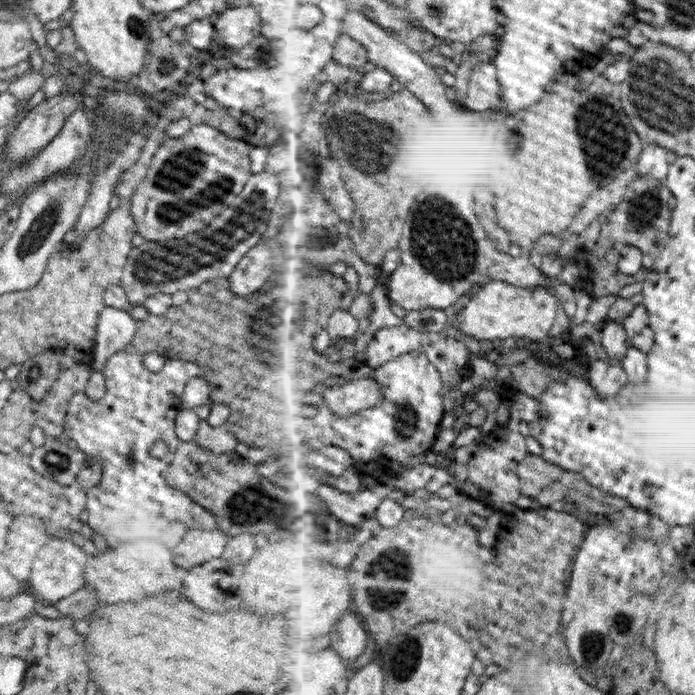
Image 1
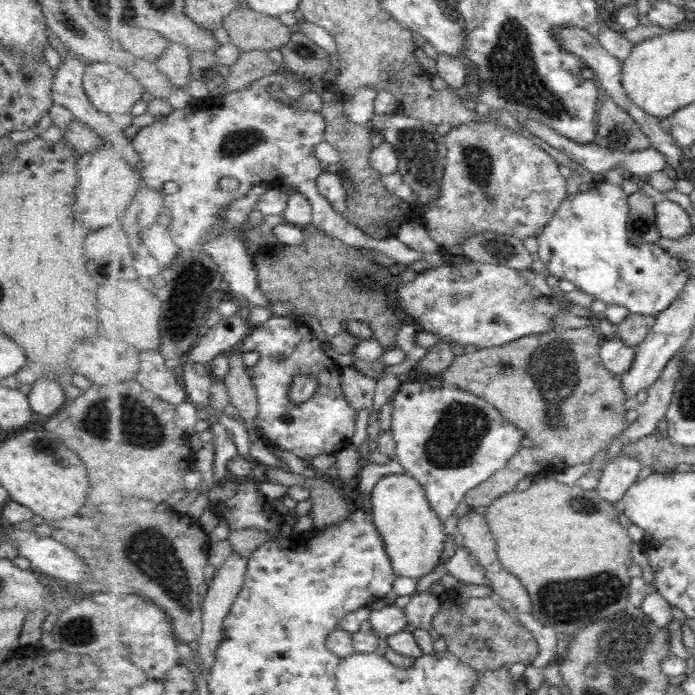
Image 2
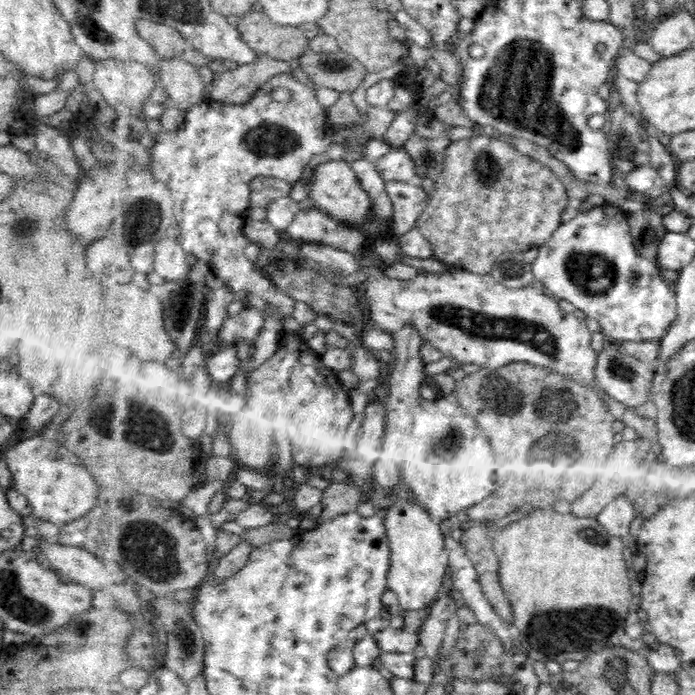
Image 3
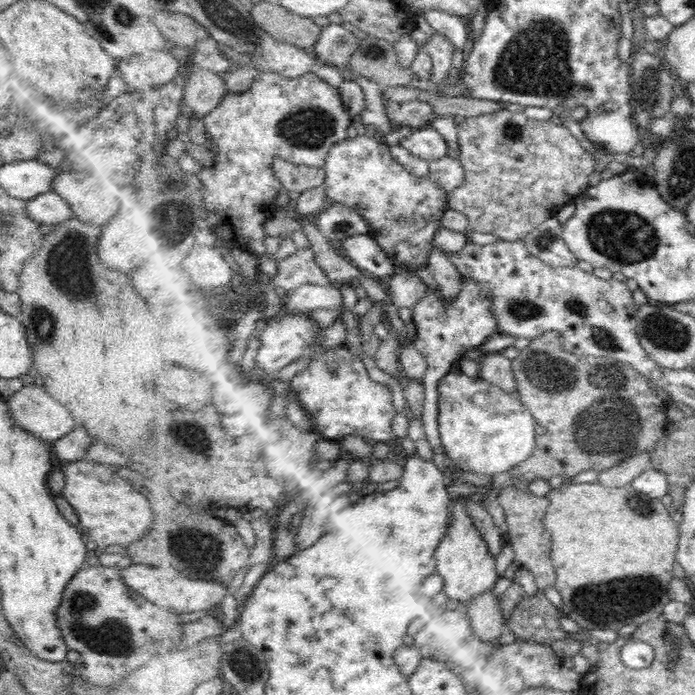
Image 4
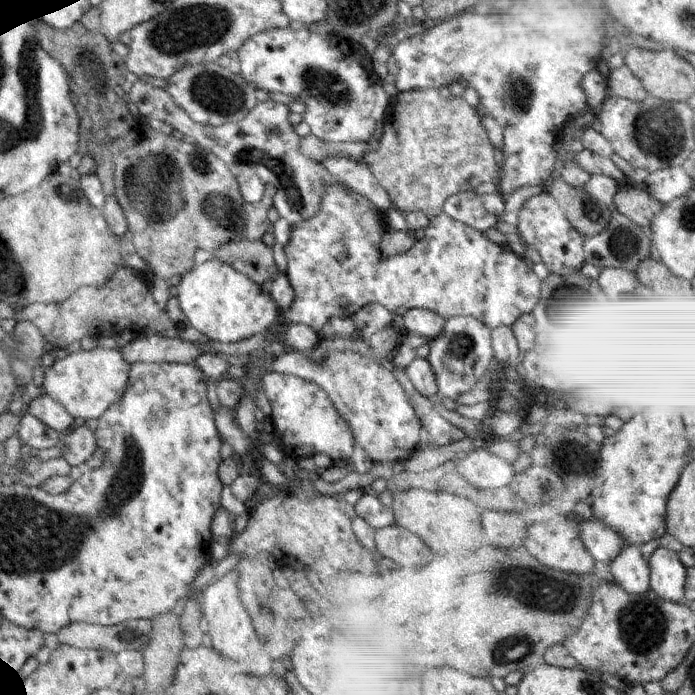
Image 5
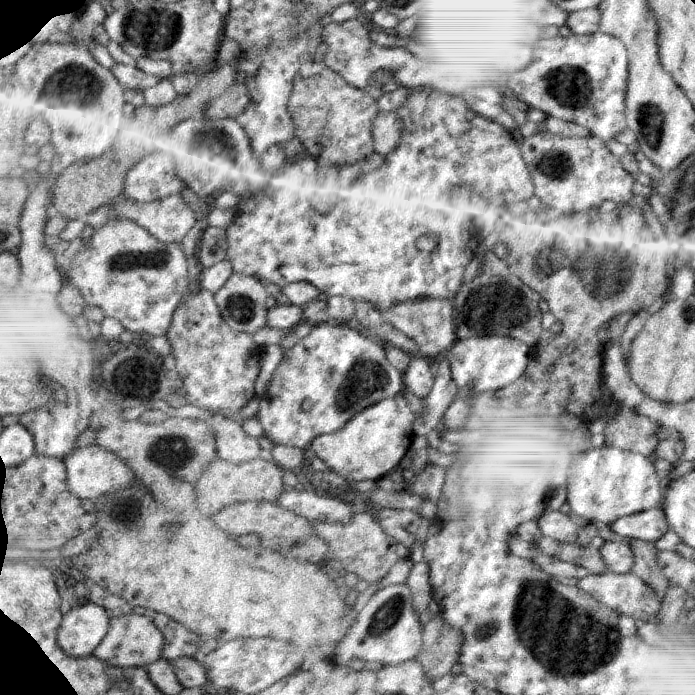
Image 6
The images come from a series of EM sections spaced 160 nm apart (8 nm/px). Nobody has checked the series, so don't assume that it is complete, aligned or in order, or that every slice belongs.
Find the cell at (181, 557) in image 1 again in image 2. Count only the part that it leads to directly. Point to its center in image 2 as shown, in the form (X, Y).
(158, 238)

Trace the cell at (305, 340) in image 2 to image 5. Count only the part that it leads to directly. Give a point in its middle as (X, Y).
(305, 423)

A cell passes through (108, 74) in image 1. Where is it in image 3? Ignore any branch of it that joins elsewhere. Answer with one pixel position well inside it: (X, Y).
(689, 92)

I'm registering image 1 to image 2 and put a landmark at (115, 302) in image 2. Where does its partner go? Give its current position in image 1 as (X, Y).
(274, 583)

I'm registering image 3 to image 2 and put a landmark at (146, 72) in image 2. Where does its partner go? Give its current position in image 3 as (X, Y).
(157, 70)

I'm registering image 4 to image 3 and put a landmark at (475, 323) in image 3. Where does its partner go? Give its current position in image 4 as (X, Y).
(512, 296)

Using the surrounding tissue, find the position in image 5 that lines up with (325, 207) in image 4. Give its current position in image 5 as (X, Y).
(490, 336)

